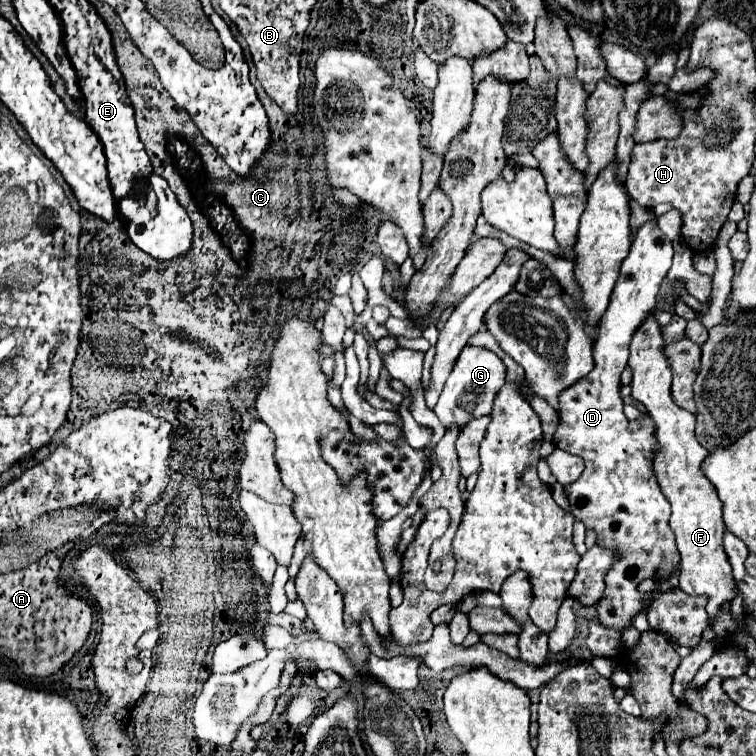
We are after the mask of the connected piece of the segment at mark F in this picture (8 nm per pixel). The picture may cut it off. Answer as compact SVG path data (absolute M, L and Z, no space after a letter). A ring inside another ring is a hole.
M650 315L644 321L644 325L634 333L630 345L628 367L632 367L634 371L630 387L632 387L632 397L644 403L648 415L654 419L656 439L662 445L660 453L656 453L654 459L654 471L662 493L672 505L670 527L676 535L678 551L682 557L678 587L686 595L706 595L708 597L706 613L710 615L710 621L714 621L714 617L718 617L718 613L722 611L722 605L732 603L732 599L738 595L738 587L722 545L722 535L724 535L722 503L718 499L714 485L706 479L700 467L702 461L708 457L708 451L696 441L694 435L696 417L672 401L670 395L672 371L662 347L664 347L664 339L660 335L660 325Z

